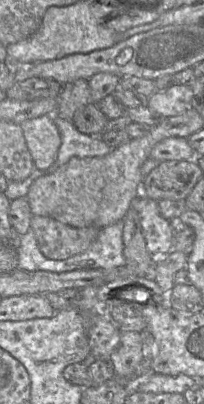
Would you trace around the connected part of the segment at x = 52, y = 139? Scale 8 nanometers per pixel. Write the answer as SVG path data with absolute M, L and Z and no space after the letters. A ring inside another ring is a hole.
M44 115L20 124L35 168L47 170L56 160L61 136L54 115Z

